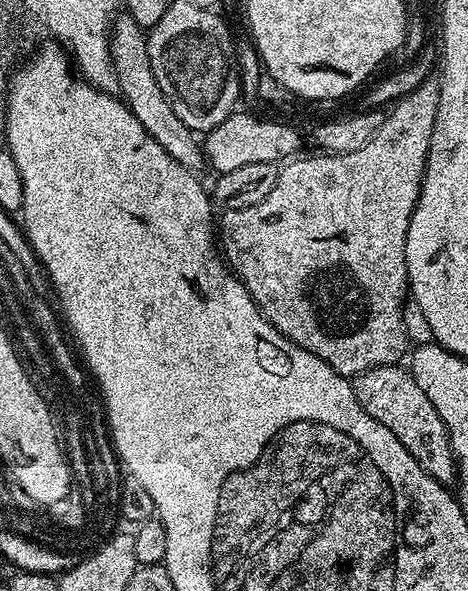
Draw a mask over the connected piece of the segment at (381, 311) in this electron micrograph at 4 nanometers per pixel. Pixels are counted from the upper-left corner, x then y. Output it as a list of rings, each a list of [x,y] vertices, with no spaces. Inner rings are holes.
[[[430,75],[415,90],[409,91],[390,106],[391,114],[388,112],[384,116],[381,127],[375,132],[373,139],[369,139],[369,143],[365,143],[365,147],[348,153],[318,155],[319,157],[300,156],[298,159],[288,160],[280,168],[279,178],[273,191],[269,191],[269,195],[265,195],[265,199],[261,199],[261,203],[253,203],[253,207],[228,209],[222,214],[223,222],[220,220],[217,225],[217,241],[221,246],[222,256],[231,272],[249,291],[249,295],[255,301],[255,306],[259,308],[264,319],[273,323],[273,327],[277,327],[277,331],[281,335],[285,335],[290,341],[297,343],[297,347],[317,355],[317,359],[329,363],[329,367],[333,367],[333,371],[337,371],[348,379],[354,379],[359,373],[369,371],[373,367],[400,364],[409,353],[407,321],[403,318],[403,300],[406,302],[409,297],[405,239],[415,204],[419,201],[419,187],[423,183],[423,173],[427,169],[427,152],[437,119],[438,106],[439,79],[438,76]]]

